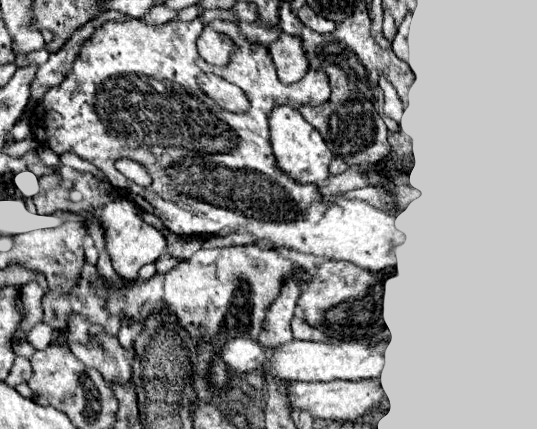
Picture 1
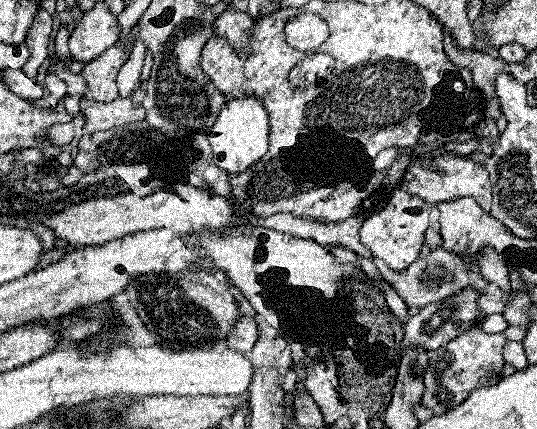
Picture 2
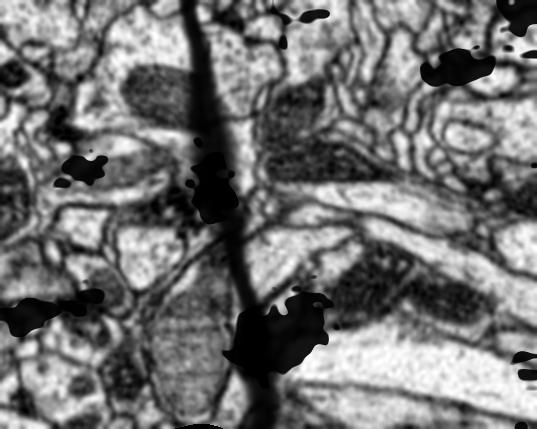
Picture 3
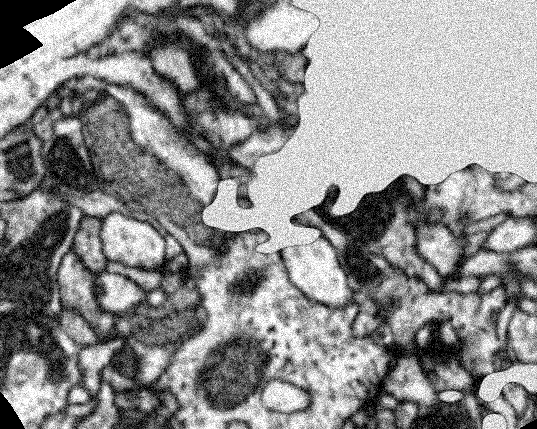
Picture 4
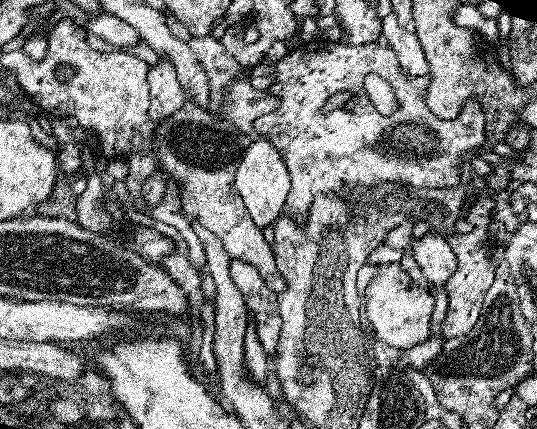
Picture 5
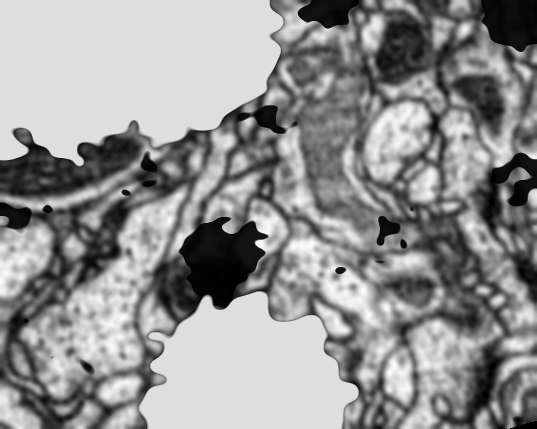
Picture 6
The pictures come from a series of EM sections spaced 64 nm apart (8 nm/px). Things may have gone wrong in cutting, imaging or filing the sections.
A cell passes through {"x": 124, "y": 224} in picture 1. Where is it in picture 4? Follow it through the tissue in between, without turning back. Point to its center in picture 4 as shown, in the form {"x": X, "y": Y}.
{"x": 138, "y": 244}

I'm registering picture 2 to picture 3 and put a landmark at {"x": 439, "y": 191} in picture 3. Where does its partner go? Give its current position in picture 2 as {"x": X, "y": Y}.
{"x": 83, "y": 194}

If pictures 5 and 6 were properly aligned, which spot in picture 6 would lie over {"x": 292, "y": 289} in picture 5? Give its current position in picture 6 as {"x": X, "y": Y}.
{"x": 291, "y": 159}

